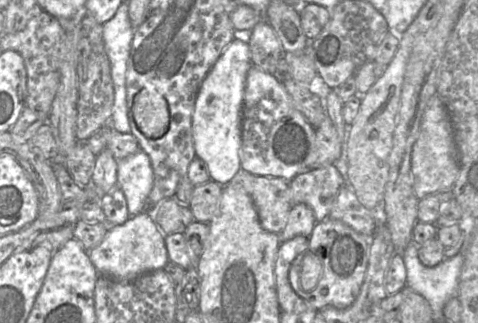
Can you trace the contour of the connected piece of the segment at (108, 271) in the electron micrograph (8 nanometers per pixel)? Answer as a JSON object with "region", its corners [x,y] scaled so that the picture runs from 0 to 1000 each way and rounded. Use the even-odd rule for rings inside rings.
{"region":[[[295,656],[255,697],[226,700],[218,740],[184,777],[184,796],[209,854],[251,873],[278,870],[305,845],[341,836],[354,811],[345,731],[310,656]]]}

